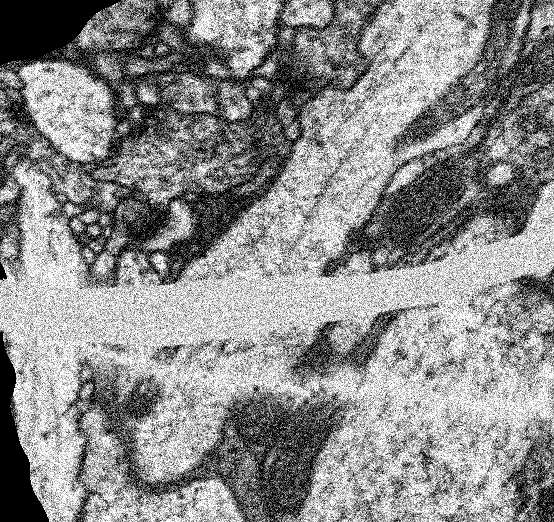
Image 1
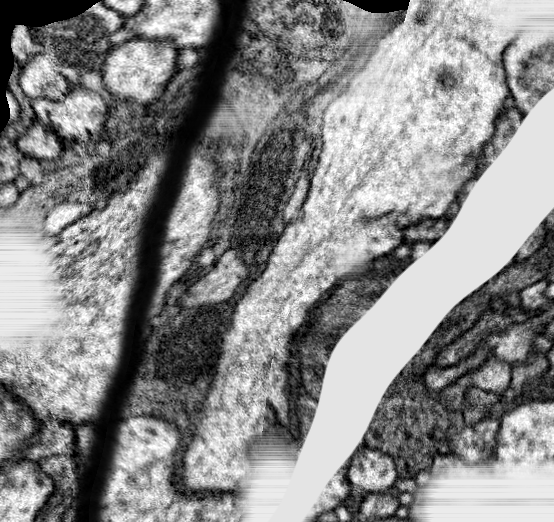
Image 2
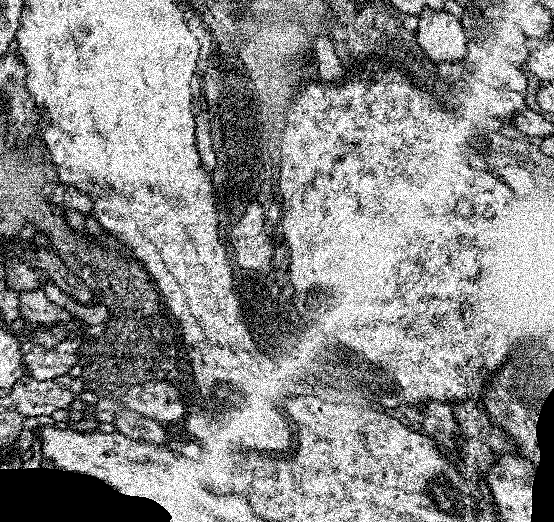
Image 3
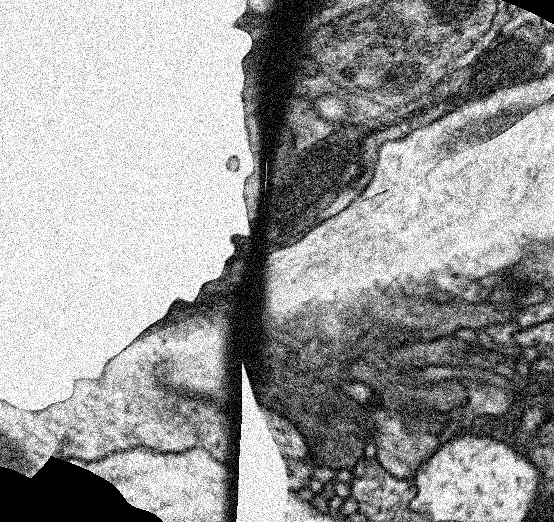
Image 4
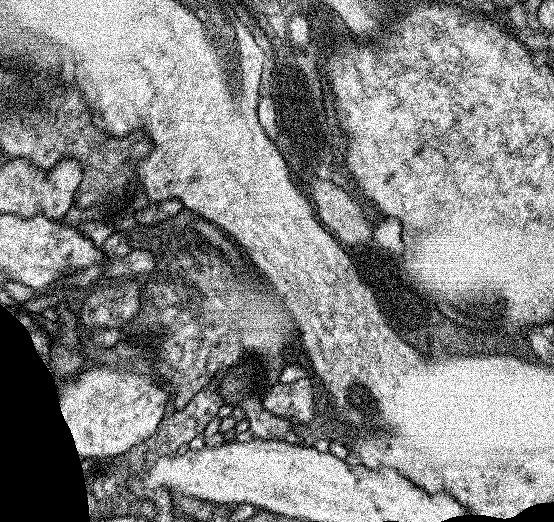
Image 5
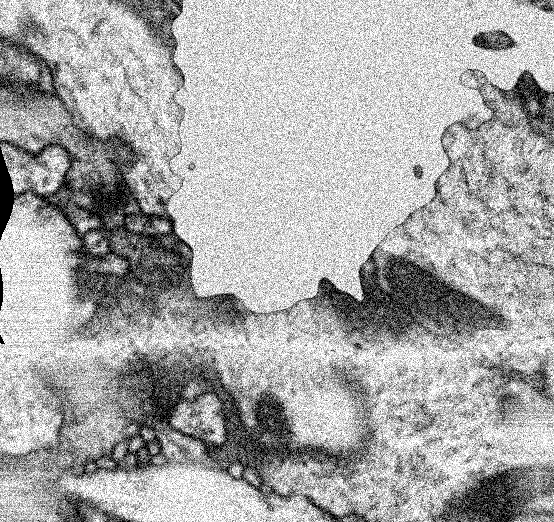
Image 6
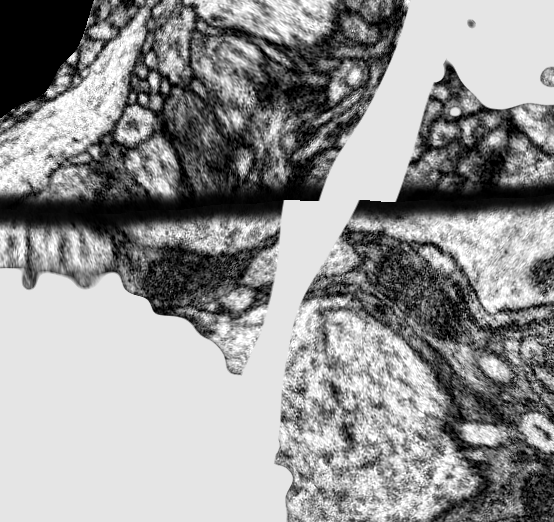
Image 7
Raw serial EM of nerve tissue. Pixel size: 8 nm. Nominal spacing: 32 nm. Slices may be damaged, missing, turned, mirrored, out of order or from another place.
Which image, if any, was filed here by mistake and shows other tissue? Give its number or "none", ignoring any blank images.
none

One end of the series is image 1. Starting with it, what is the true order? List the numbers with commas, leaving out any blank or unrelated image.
1, 5, 6, 7, 4, 3, 2

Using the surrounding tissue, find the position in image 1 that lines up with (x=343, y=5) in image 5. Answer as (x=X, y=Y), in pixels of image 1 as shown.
(x=541, y=214)

